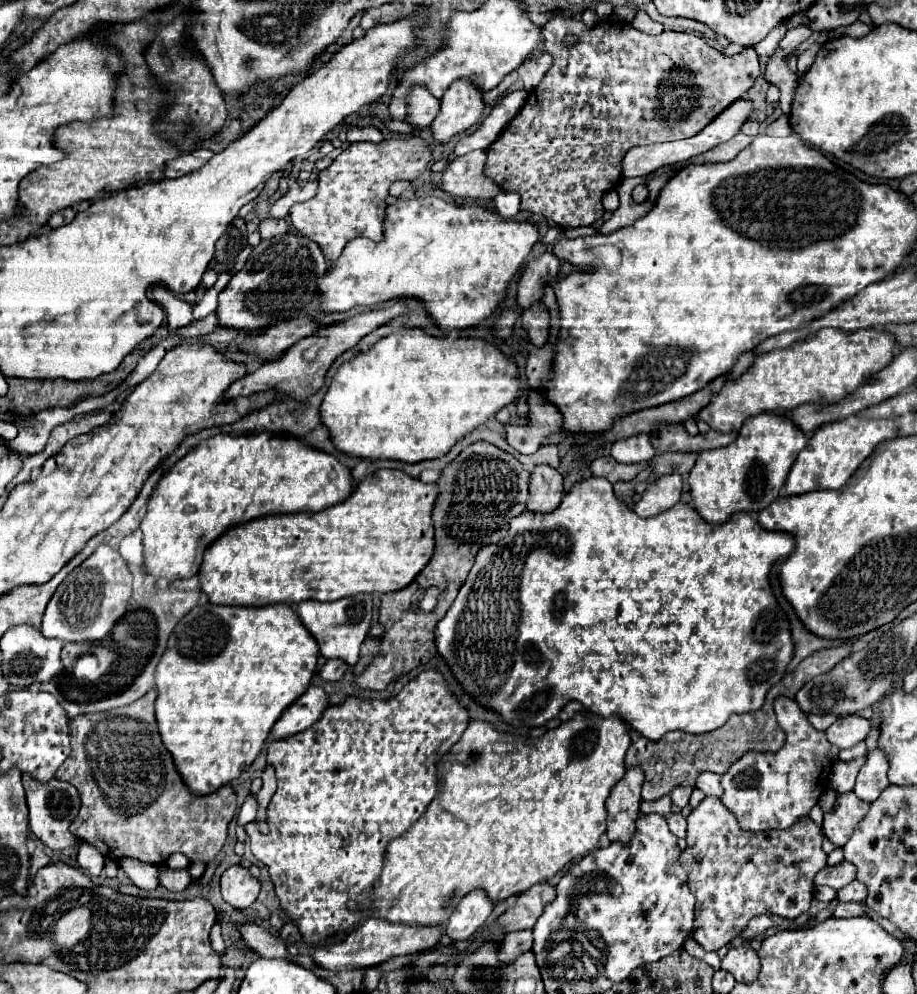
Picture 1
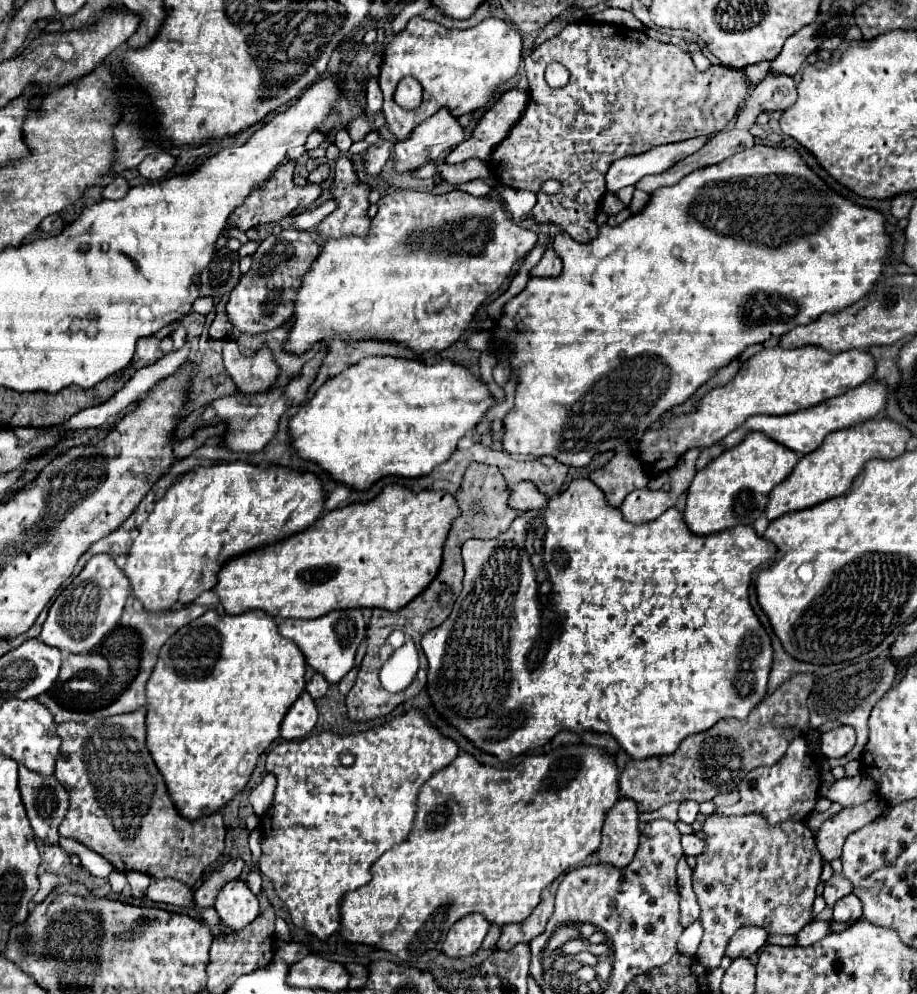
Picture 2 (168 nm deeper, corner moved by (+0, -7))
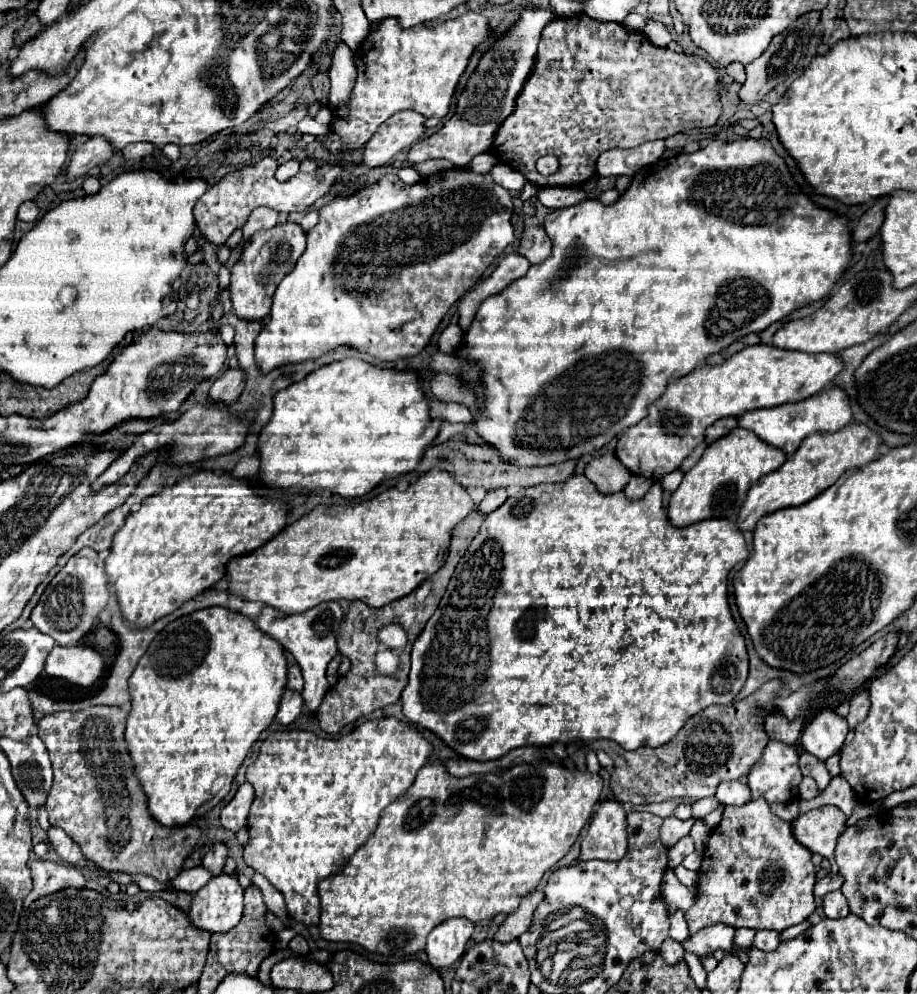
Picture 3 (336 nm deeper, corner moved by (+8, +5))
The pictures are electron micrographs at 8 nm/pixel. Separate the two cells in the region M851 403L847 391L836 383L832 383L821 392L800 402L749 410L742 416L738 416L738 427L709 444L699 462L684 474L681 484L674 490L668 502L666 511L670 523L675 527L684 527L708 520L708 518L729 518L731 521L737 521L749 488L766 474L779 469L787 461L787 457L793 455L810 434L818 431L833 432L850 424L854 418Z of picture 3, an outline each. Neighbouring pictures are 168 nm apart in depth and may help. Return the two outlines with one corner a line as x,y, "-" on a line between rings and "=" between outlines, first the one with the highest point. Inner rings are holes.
832,383
832,385
823,388
821,392
800,402
746,411
742,416
738,416
738,427
751,430
751,432
758,434
761,440
771,446
781,448
785,451
785,455
790,456
797,451
797,448
810,434
818,431
833,432
850,424
854,418
851,403
847,391
836,383
=
734,428
729,434
709,444
699,462
684,474
681,484
668,502
666,511
670,523
675,527
684,527
708,518
737,521
749,488
766,474
779,469
787,457
784,450
767,444
751,430

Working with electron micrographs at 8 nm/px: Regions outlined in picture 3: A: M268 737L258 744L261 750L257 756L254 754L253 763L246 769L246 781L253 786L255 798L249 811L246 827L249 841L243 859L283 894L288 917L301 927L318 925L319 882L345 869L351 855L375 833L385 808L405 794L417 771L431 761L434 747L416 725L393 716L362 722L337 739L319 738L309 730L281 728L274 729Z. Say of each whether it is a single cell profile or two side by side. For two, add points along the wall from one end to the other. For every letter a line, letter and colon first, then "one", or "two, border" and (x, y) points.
A: one

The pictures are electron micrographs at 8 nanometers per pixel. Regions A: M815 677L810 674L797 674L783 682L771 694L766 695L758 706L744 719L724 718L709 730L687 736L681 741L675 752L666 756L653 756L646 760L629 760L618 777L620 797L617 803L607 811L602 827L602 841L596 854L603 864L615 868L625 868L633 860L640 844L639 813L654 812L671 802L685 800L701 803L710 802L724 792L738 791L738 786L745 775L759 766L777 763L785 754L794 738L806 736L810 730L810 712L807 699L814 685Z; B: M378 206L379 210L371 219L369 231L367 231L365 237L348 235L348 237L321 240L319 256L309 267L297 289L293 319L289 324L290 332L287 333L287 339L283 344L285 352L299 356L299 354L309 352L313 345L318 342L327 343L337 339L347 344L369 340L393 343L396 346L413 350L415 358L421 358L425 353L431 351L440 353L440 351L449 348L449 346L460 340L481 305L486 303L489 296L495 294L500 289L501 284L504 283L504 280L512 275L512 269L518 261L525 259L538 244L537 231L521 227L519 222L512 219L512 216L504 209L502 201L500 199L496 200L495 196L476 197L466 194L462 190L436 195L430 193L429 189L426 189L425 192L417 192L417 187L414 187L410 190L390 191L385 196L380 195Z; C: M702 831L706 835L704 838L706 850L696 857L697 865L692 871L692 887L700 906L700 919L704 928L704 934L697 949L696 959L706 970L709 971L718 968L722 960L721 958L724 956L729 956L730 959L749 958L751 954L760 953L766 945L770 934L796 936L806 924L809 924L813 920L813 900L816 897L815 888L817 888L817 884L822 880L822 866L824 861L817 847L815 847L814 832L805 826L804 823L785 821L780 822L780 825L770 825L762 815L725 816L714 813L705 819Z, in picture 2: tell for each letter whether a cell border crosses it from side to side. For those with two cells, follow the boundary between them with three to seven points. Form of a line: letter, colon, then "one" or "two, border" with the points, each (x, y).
A: two, border (620, 797), (627, 797), (632, 800), (639, 812)
B: one
C: two, border (769, 934), (763, 928), (756, 925), (744, 925), (728, 940), (724, 947), (724, 955)

